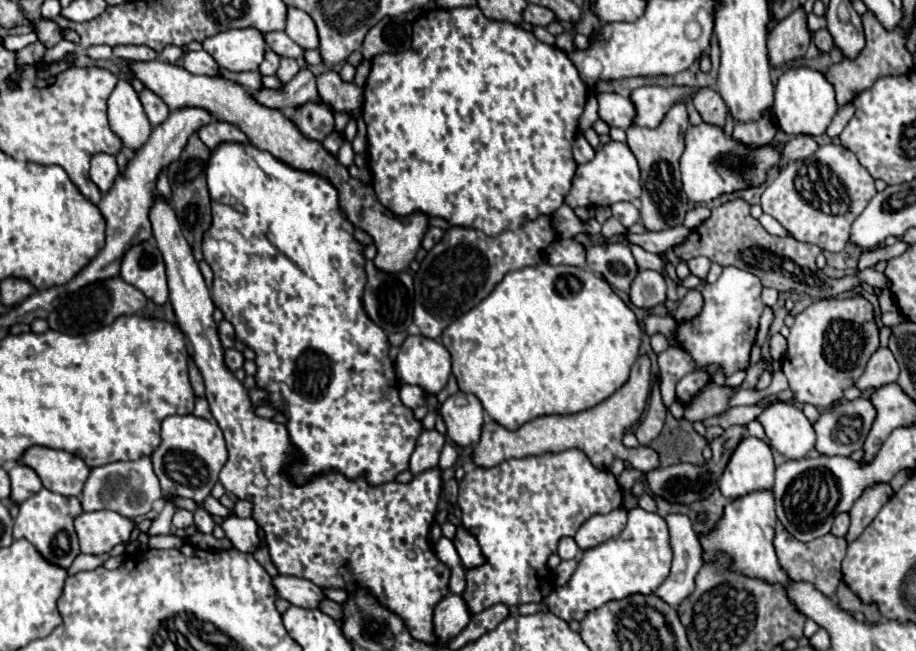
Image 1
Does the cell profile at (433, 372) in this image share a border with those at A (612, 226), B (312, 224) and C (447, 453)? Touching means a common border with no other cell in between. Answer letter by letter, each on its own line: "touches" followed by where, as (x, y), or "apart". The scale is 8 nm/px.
A: apart
B: touches (395, 374)
C: apart

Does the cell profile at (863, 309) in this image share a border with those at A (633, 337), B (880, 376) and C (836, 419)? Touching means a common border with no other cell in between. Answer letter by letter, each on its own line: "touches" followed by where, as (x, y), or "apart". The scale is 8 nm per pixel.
A: apart
B: touches (865, 367)
C: touches (832, 405)

